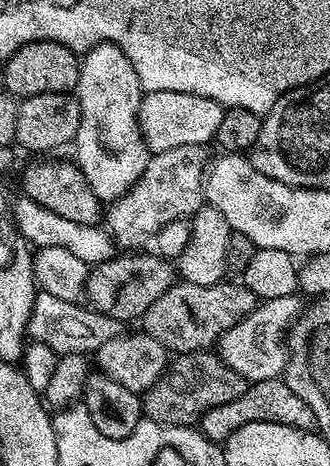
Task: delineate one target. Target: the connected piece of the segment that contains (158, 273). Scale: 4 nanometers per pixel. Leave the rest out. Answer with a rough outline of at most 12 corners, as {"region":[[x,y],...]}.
{"region":[[118,253],[91,266],[85,302],[141,320],[176,281],[157,253]]}

